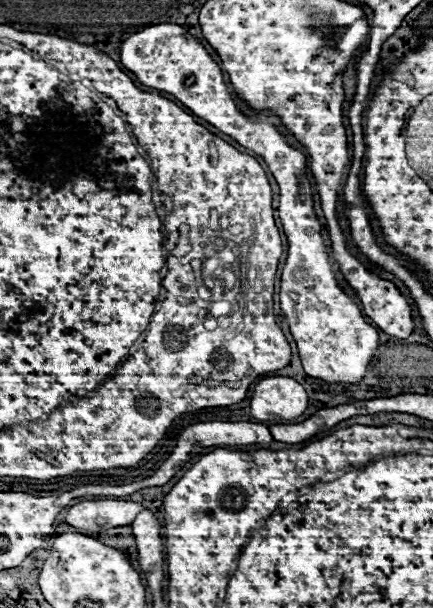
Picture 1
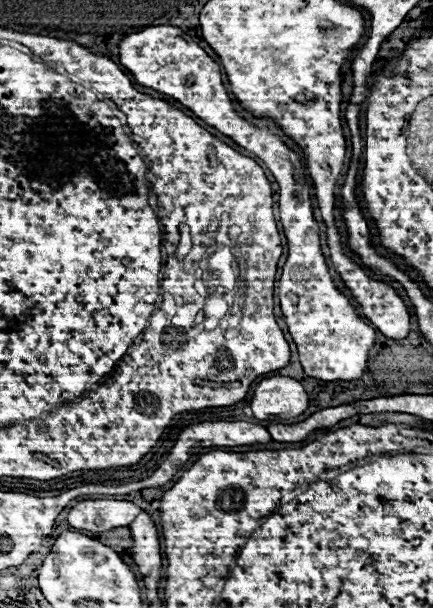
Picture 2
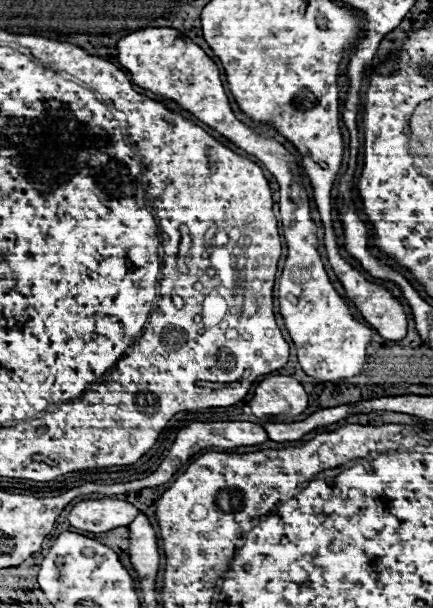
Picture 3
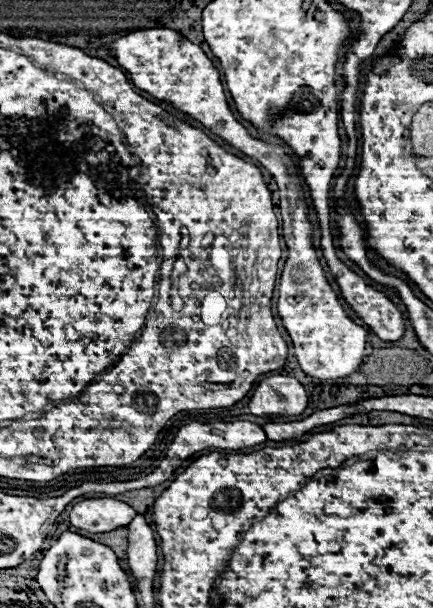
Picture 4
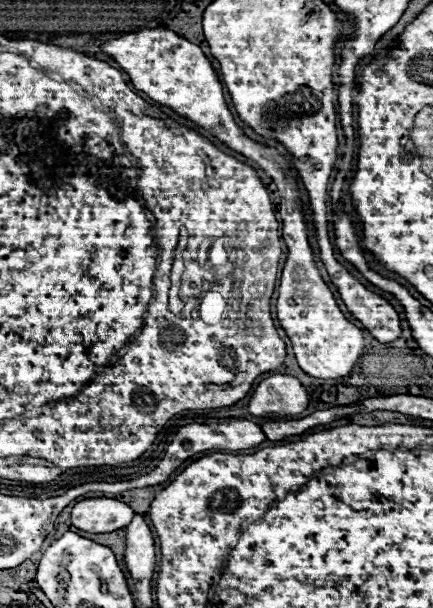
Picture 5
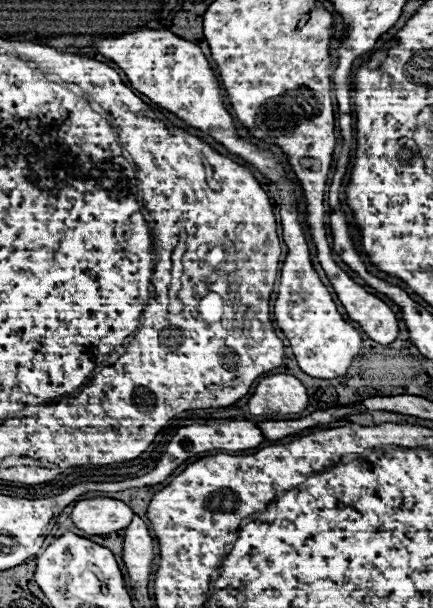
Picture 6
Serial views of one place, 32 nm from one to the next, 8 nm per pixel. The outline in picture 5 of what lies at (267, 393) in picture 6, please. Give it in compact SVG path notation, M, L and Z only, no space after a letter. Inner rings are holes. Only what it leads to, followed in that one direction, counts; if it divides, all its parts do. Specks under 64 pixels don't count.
M276 374L262 380L248 402L250 414L254 416L268 416L268 414L290 416L304 412L306 406L308 394L304 386L294 376L286 374Z

